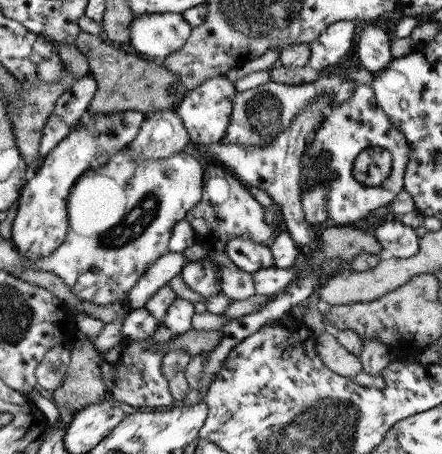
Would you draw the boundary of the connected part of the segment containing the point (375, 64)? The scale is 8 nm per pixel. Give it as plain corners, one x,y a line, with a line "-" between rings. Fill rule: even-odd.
364,22
359,26
359,40
357,40
357,54
360,64
373,76
389,65
393,59
391,54
390,36
383,28
374,22

